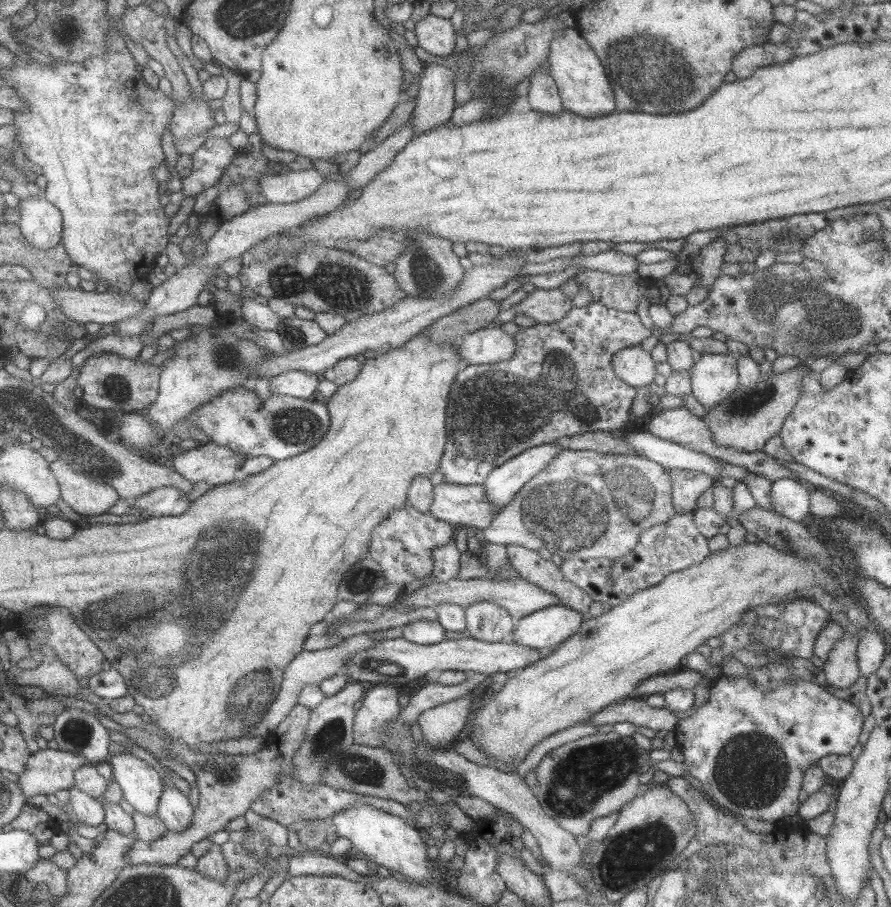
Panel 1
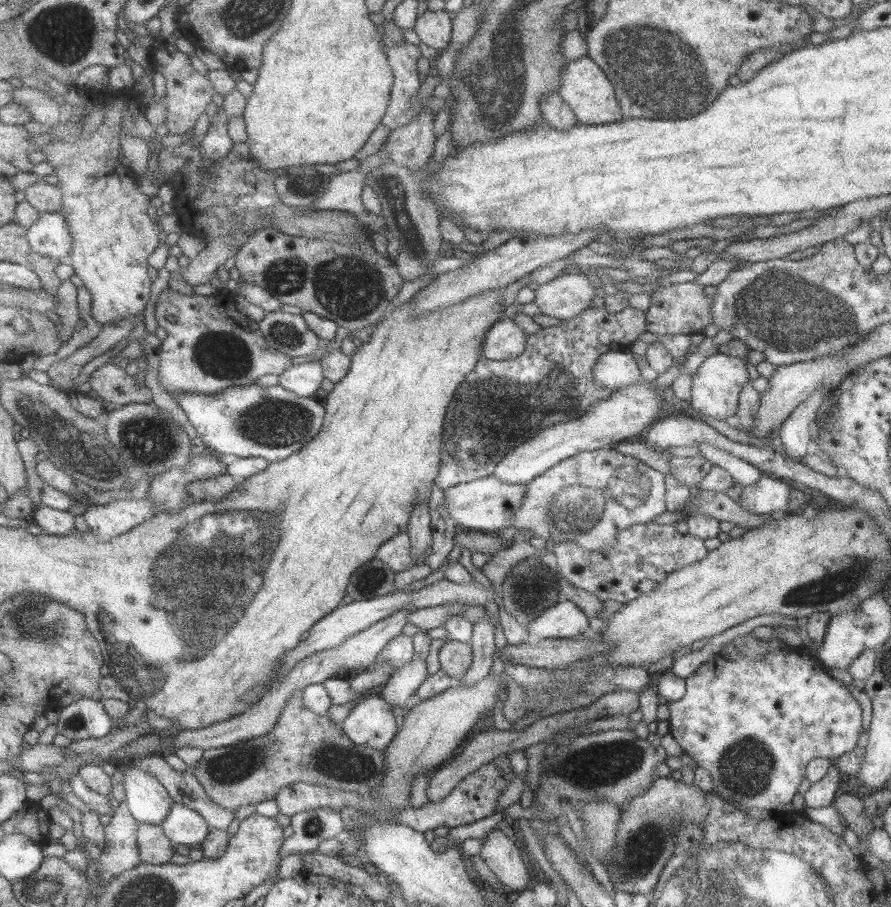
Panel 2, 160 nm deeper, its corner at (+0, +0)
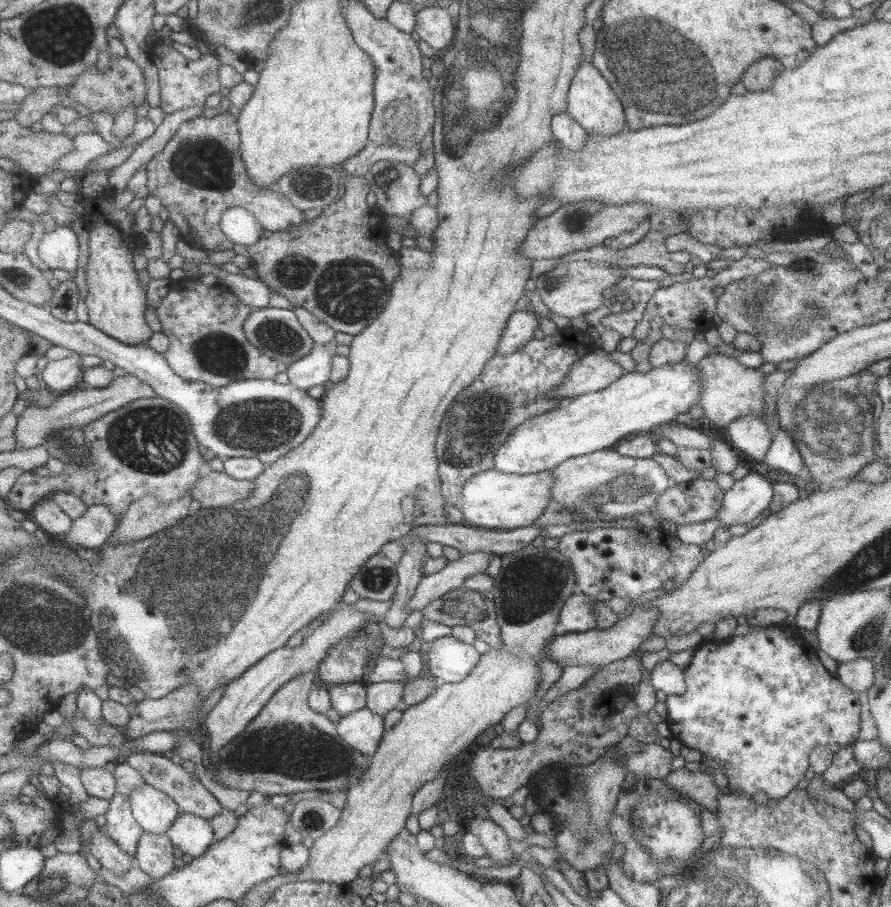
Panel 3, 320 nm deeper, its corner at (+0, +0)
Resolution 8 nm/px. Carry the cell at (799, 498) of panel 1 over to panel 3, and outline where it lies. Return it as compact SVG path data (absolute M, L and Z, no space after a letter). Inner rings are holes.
M755 471L748 472L740 480L734 481L730 490L724 492L721 508L717 510L714 519L721 527L748 524L769 507L772 496L769 479Z

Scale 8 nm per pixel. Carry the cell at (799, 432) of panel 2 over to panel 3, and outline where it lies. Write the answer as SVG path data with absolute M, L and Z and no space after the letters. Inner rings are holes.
M781 429L773 434L771 445L762 462L768 470L783 470L792 475L799 475L804 466L796 440Z

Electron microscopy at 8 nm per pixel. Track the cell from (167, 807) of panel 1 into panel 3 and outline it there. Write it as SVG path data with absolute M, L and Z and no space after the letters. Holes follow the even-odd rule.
M182 811L164 834L173 847L193 859L203 855L214 842L208 819Z

